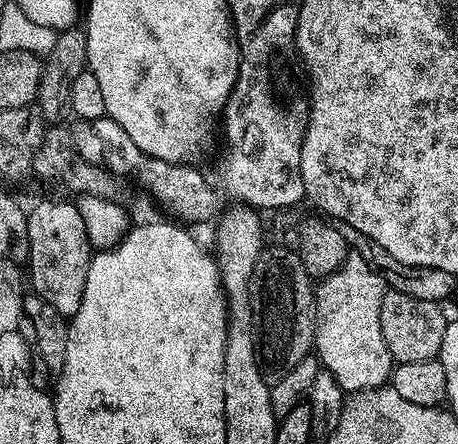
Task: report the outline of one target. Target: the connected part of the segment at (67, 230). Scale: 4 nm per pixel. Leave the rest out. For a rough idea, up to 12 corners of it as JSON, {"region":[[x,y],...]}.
{"region":[[70,202],[26,216],[28,282],[63,316],[80,308],[92,257]]}

